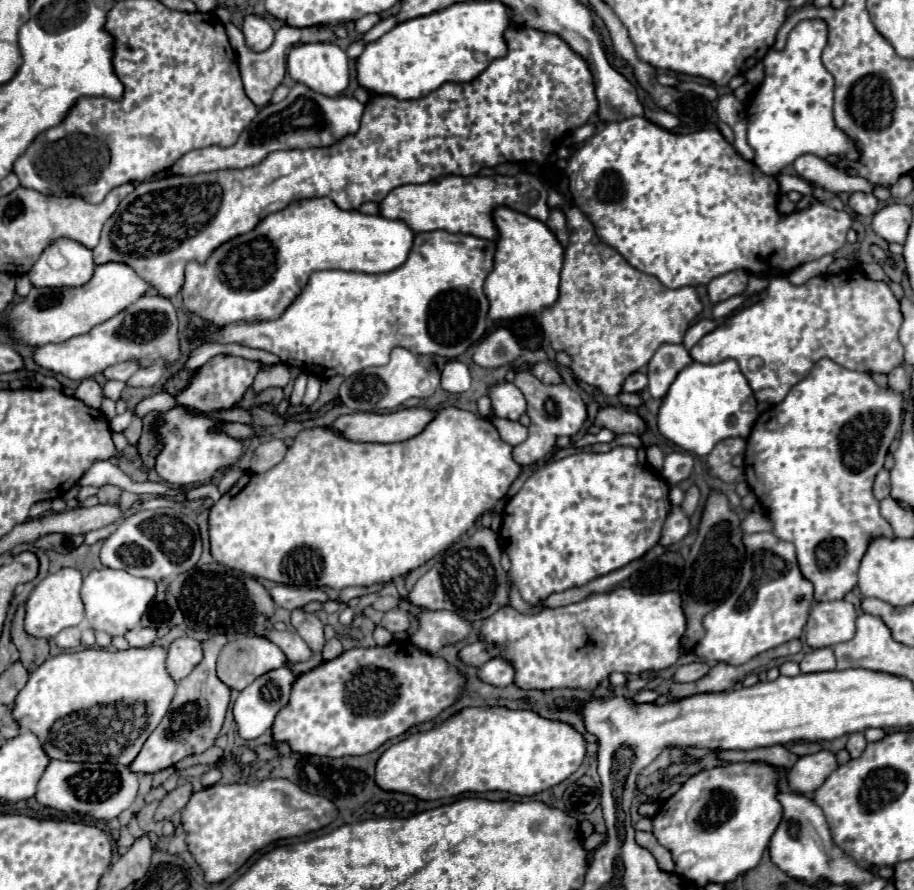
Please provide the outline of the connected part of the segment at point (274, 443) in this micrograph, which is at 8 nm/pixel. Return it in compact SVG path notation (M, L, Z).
M270 439L266 443L262 443L252 457L252 467L250 471L254 473L264 473L268 469L272 469L274 465L278 465L284 459L284 453L288 451L286 443L282 439Z

